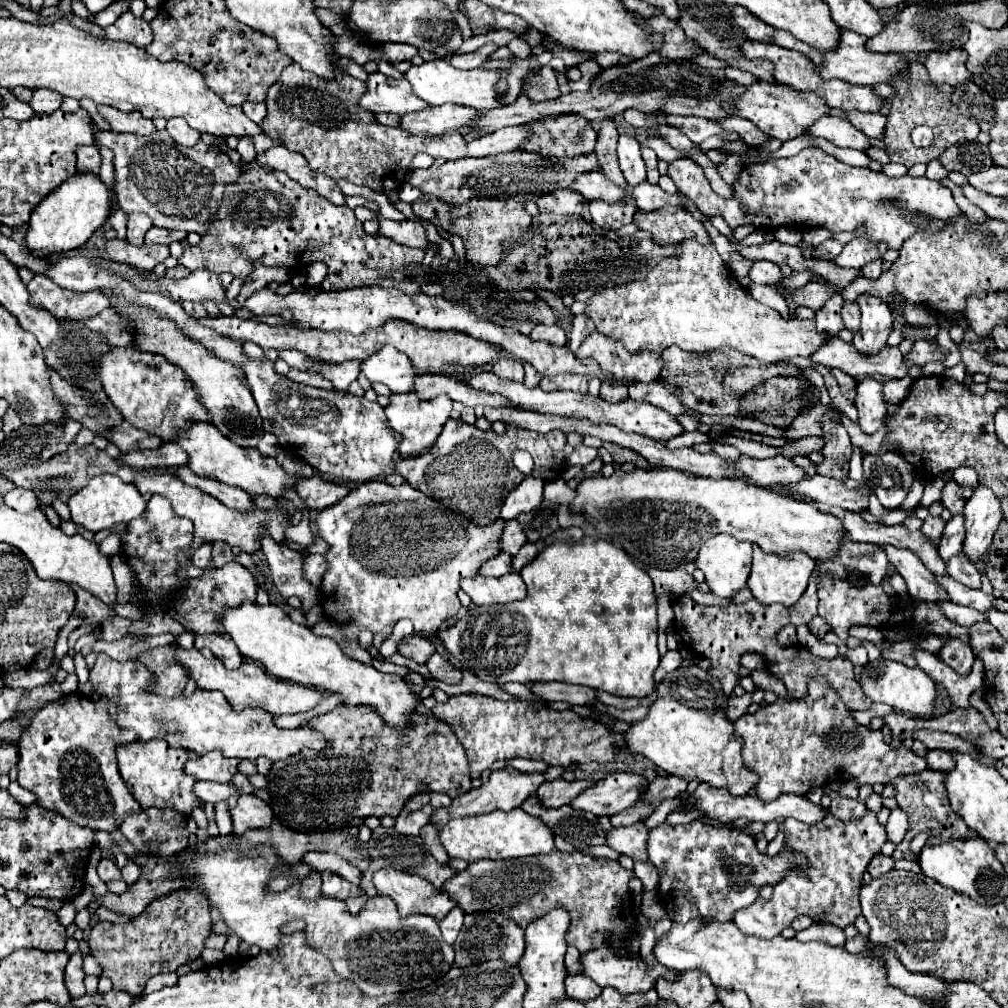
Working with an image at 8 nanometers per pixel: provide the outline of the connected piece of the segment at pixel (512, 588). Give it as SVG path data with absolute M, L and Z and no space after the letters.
M507 573L503 577L469 577L461 581L461 589L475 605L495 605L525 599L525 583L519 573Z

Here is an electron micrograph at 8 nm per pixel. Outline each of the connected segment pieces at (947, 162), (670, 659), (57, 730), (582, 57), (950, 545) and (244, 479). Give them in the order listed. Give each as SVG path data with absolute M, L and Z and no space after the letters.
M979 141L955 143L947 151L939 155L939 163L947 171L959 171L963 175L973 175L977 171L985 171L993 165L989 149Z
M667 651L667 653L661 657L661 663L659 663L657 671L655 671L655 681L659 683L667 673L675 671L677 667L681 667L681 663L683 663L683 657L681 657L679 651Z
M71 693L43 707L19 739L19 785L37 797L37 805L93 831L115 831L121 819L141 811L119 777L115 747L137 741L135 731L121 731L109 715L107 699L93 701Z
M541 35L541 43L539 43L539 45L541 45L545 51L551 51L553 57L563 59L563 65L565 65L563 73L565 73L565 77L567 77L567 71L579 67L581 63L585 63L585 61L589 61L589 59L595 59L595 55L591 55L591 53L581 53L581 51L573 51L573 49L561 47L559 43L553 43L553 39L549 39L547 35Z
M957 515L953 517L947 525L945 525L945 531L941 535L941 543L937 547L939 555L943 561L951 559L953 555L959 555L961 553L961 547L963 547L963 539L965 539L965 527L963 527L963 517Z
M191 423L187 431L179 433L175 445L183 447L189 453L189 467L203 477L221 481L225 485L235 485L241 487L249 495L269 495L273 499L283 499L287 487L295 487L301 477L287 475L283 467L275 461L275 457L263 457L257 449L247 449L247 447L237 447L233 441L225 439L217 427L209 423Z

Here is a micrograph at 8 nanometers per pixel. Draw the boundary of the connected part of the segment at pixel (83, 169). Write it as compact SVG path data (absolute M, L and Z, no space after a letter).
M81 145L77 147L77 171L79 173L99 173L101 155L97 145Z

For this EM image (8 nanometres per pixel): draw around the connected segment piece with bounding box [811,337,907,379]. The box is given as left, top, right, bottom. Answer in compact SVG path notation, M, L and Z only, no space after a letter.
M839 337L829 339L817 353L811 357L815 363L821 363L829 369L841 369L851 377L863 379L873 375L883 375L889 379L901 379L907 375L907 365L899 347L885 347L877 355L859 355L853 345L841 341Z

